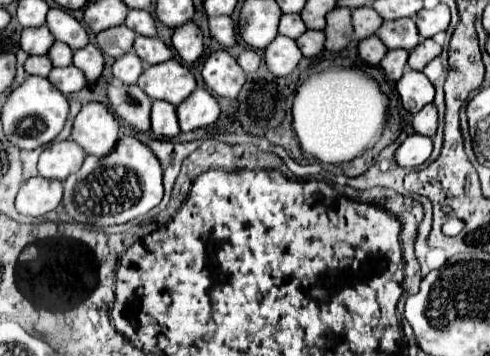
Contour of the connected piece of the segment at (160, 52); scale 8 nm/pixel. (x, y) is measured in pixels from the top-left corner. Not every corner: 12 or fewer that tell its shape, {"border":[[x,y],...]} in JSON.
{"border":[[158,37],[134,41],[136,55],[146,65],[172,59]]}

